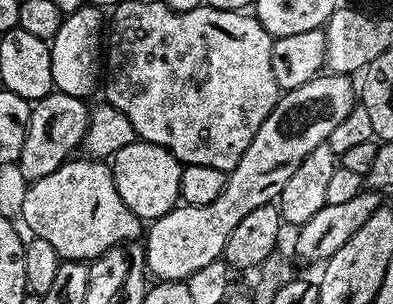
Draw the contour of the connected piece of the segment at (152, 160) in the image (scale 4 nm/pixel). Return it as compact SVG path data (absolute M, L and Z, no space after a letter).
M134 141L126 144L110 159L118 196L141 220L155 220L175 210L180 202L180 171L182 163L166 148L149 142Z

